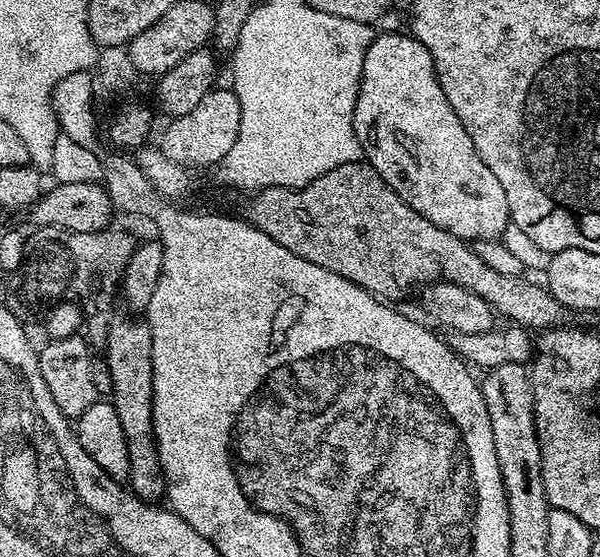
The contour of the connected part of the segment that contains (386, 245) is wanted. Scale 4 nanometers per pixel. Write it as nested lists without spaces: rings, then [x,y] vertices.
[[[368,161],[339,165],[302,187],[268,187],[250,199],[253,200],[249,203],[247,222],[251,226],[279,241],[283,249],[291,249],[295,257],[303,257],[303,261],[311,261],[311,265],[323,265],[323,269],[347,277],[347,281],[370,291],[382,301],[397,301],[393,299],[401,299],[408,291],[416,292],[430,283],[450,283],[463,285],[463,289],[471,289],[471,293],[479,293],[479,297],[483,297],[498,316],[506,315],[510,324],[537,333],[574,322],[574,312],[555,301],[548,286],[525,279],[529,277],[491,269],[491,265],[484,264],[466,240],[447,233],[447,229],[439,229],[439,225],[431,225],[427,217],[415,213],[415,209],[411,209],[411,205],[407,205],[407,201],[403,201],[399,193],[379,177],[379,173],[375,173]]]

